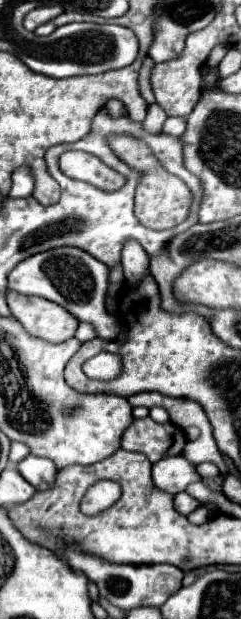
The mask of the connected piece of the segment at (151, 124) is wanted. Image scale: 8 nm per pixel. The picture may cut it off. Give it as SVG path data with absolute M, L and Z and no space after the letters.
M155 104L155 106L151 106L149 112L147 112L147 118L145 118L145 122L143 122L143 128L145 128L145 130L151 130L151 134L159 134L159 130L163 128L163 122L165 122L165 120L167 120L165 112Z

